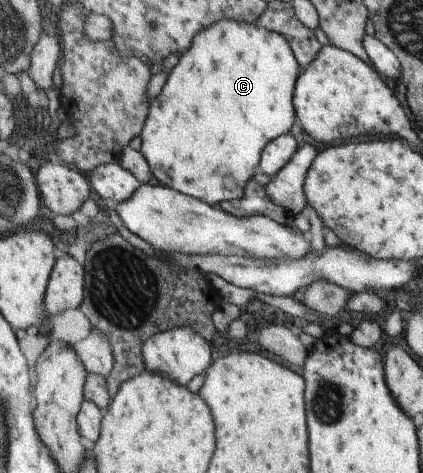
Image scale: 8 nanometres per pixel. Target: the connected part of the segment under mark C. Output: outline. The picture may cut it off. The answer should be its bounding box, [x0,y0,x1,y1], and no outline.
[140,20,300,205]

